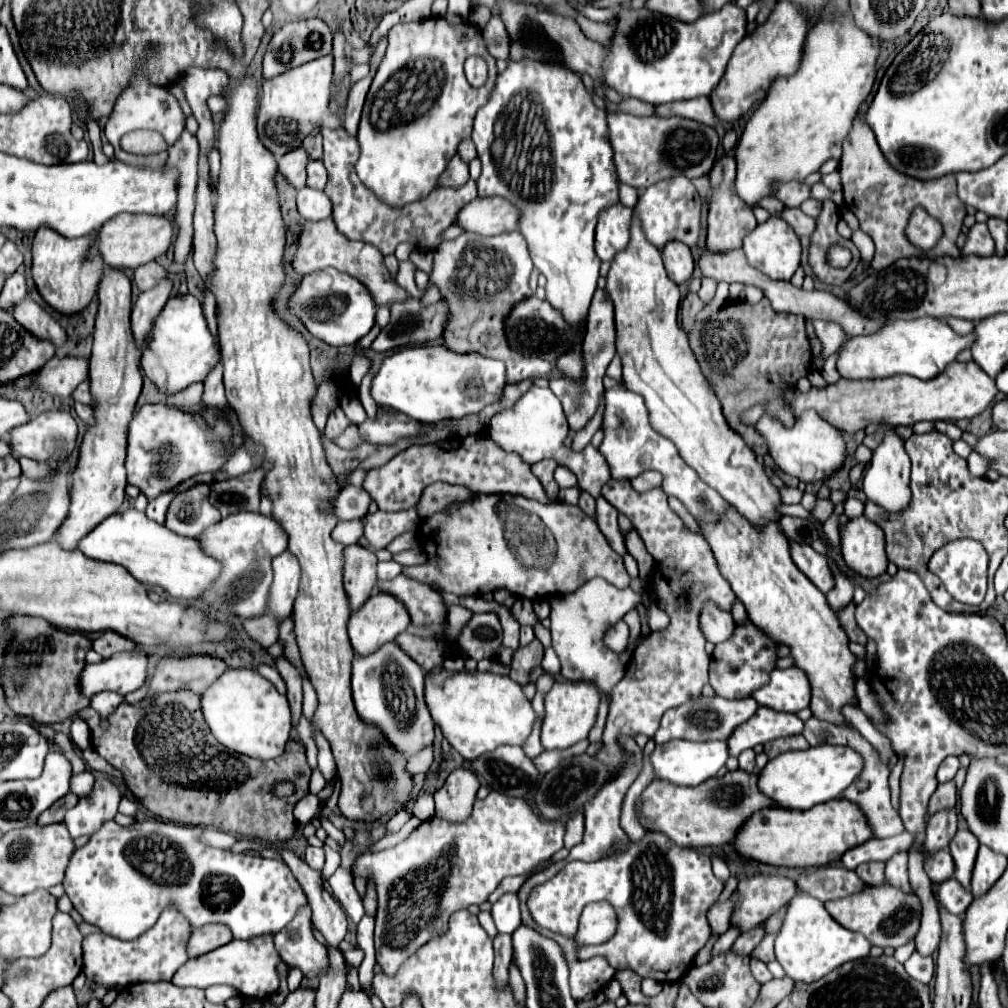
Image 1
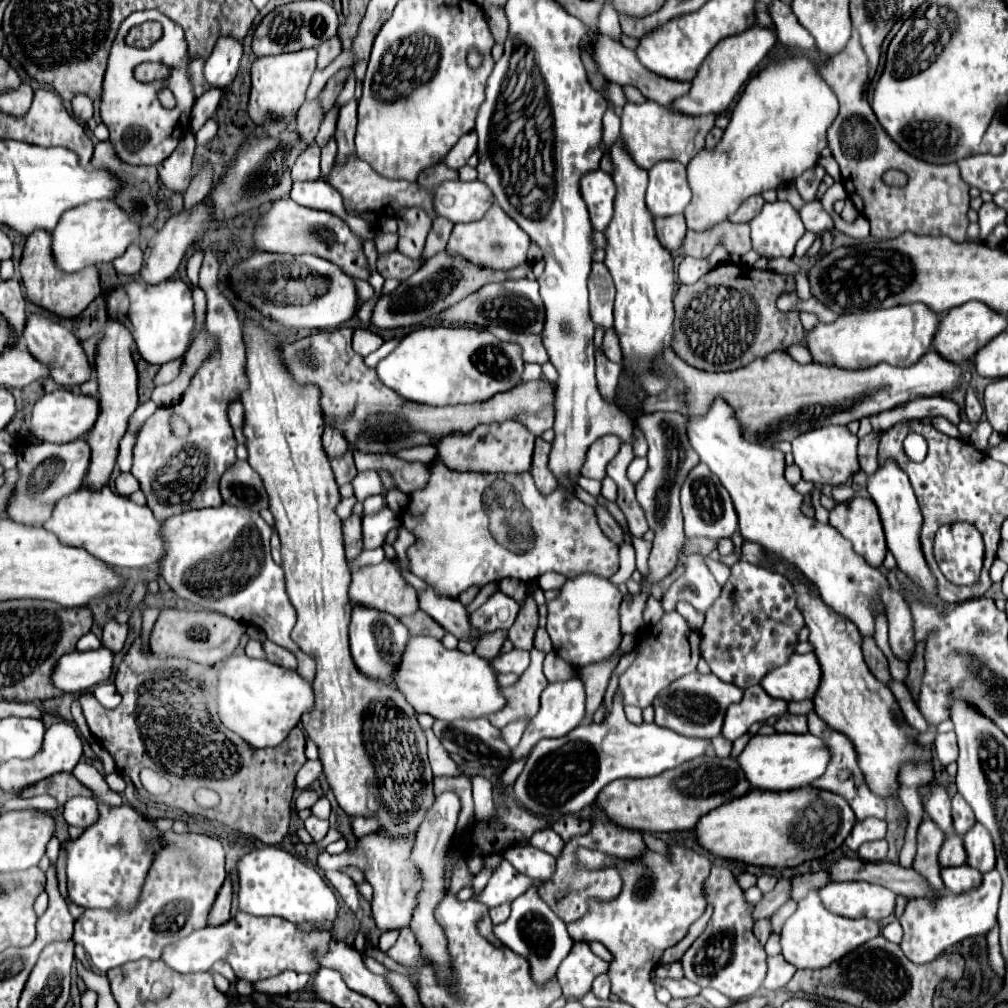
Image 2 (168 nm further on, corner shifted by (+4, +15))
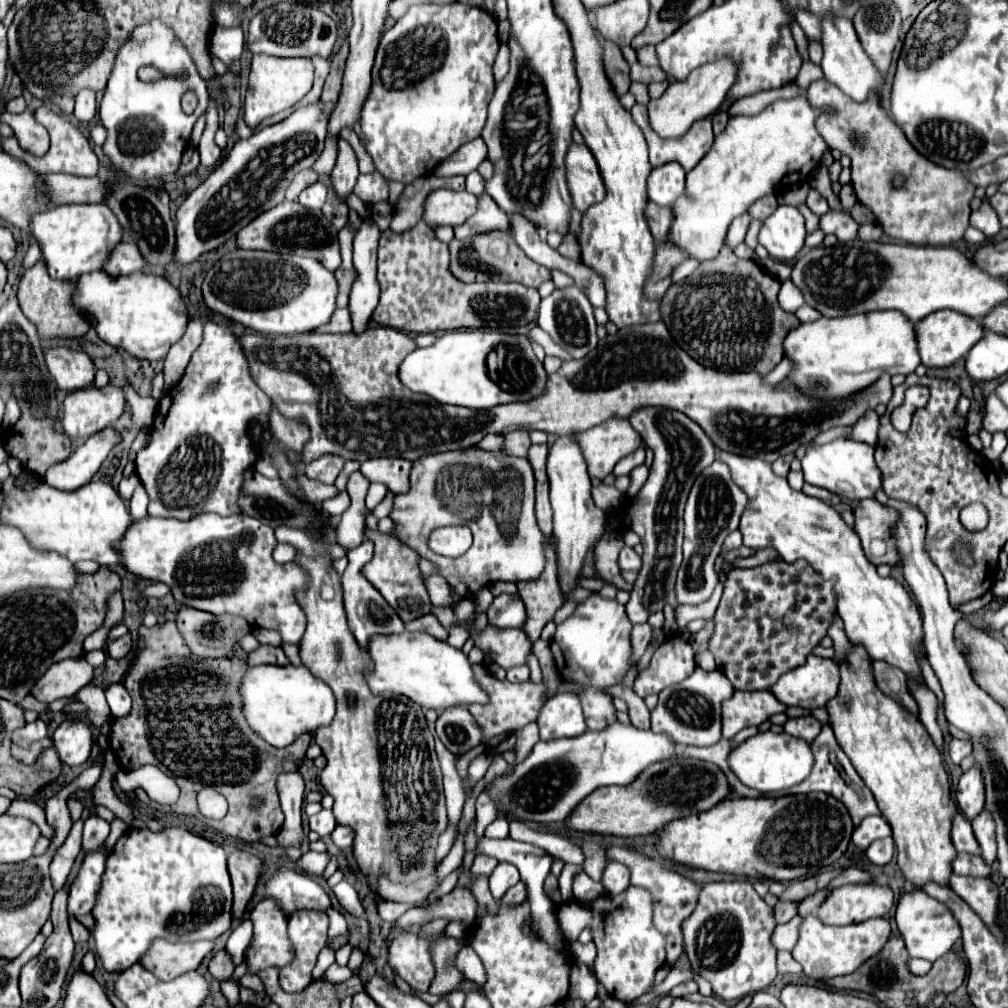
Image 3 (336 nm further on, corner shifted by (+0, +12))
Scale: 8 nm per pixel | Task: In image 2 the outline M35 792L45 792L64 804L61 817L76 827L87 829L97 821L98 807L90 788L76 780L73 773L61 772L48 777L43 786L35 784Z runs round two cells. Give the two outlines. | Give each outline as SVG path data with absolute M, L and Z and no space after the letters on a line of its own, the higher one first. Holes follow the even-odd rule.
M65 772L48 777L43 782L43 786L35 784L35 792L37 794L45 792L45 794L55 798L59 804L65 804L67 800L78 795L93 796L91 789L77 781L73 773Z
M78 795L65 802L61 817L64 821L76 827L87 829L88 826L97 821L98 807L94 796L86 797Z

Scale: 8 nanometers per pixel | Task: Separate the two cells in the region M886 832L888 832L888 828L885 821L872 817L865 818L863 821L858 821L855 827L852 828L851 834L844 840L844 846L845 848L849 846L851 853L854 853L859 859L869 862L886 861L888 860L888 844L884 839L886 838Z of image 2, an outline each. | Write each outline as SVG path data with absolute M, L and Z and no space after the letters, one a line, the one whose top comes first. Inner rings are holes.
M865 818L863 821L858 821L855 827L852 828L851 834L844 840L844 846L851 848L851 853L871 841L878 841L886 838L888 832L886 822L877 818Z
M881 839L861 845L854 854L859 857L859 859L869 862L882 862L888 860L887 852L888 844L885 839Z

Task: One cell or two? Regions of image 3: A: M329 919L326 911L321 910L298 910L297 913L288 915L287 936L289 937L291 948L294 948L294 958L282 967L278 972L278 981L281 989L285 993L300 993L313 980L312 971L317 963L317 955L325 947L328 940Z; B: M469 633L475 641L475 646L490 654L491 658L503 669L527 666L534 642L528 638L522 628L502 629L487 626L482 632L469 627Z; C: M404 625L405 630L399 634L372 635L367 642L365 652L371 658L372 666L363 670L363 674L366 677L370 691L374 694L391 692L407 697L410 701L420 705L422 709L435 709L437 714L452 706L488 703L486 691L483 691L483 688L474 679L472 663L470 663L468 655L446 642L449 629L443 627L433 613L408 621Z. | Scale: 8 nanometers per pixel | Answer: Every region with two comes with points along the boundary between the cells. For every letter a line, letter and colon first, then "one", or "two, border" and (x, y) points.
A: one
B: one
C: two, border (405, 630), (427, 632), (445, 641)

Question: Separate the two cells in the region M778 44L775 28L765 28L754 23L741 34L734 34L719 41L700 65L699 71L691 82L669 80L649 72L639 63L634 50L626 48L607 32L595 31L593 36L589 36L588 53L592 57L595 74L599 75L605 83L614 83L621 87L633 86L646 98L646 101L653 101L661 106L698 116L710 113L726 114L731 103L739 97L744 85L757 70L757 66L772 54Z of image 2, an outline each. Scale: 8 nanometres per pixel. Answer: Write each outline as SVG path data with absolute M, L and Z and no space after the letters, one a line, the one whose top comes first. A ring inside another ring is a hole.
M755 23L741 34L723 38L700 65L699 71L691 81L691 91L686 96L675 100L670 108L693 116L710 113L726 114L731 103L735 102L736 97L739 97L744 85L757 70L757 66L772 54L778 44L775 28L765 28Z
M593 32L593 36L589 36L588 53L592 57L595 67L595 74L599 75L605 83L614 83L625 87L625 85L633 86L639 90L639 93L646 98L646 101L653 101L661 106L670 107L679 97L686 96L691 91L691 82L675 81L657 76L654 72L649 72L643 67L634 50L626 48L618 40L614 40L612 35L607 32Z

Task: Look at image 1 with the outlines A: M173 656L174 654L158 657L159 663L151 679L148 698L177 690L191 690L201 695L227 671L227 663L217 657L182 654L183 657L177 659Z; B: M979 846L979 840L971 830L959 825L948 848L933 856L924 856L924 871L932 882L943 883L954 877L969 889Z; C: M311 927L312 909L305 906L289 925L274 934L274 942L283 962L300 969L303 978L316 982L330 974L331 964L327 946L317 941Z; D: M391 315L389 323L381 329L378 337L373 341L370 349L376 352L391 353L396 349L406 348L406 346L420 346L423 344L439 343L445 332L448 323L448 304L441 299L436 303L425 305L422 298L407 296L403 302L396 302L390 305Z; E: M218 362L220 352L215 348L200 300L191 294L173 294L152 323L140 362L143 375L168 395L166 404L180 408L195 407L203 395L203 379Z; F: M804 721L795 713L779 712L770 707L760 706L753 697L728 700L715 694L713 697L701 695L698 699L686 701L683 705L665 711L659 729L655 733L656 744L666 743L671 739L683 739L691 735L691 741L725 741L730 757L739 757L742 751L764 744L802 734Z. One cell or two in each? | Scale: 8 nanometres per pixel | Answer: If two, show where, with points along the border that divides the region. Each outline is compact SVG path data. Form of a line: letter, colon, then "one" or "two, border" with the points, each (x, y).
A: one
B: two, border (948, 848), (954, 861), (954, 876)
C: one
D: one
E: two, border (201, 382), (191, 382), (168, 396)
F: two, border (760, 706), (743, 721), (727, 739)

